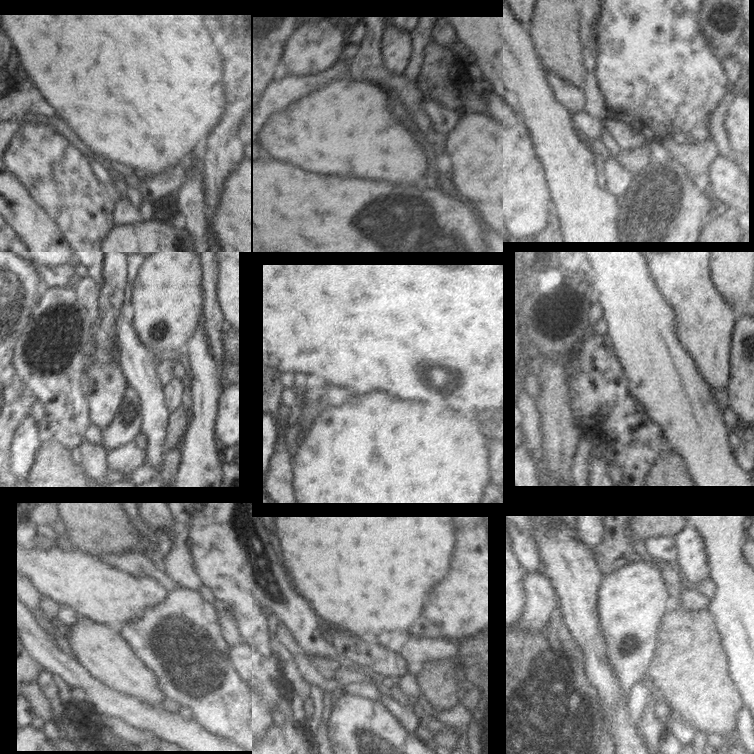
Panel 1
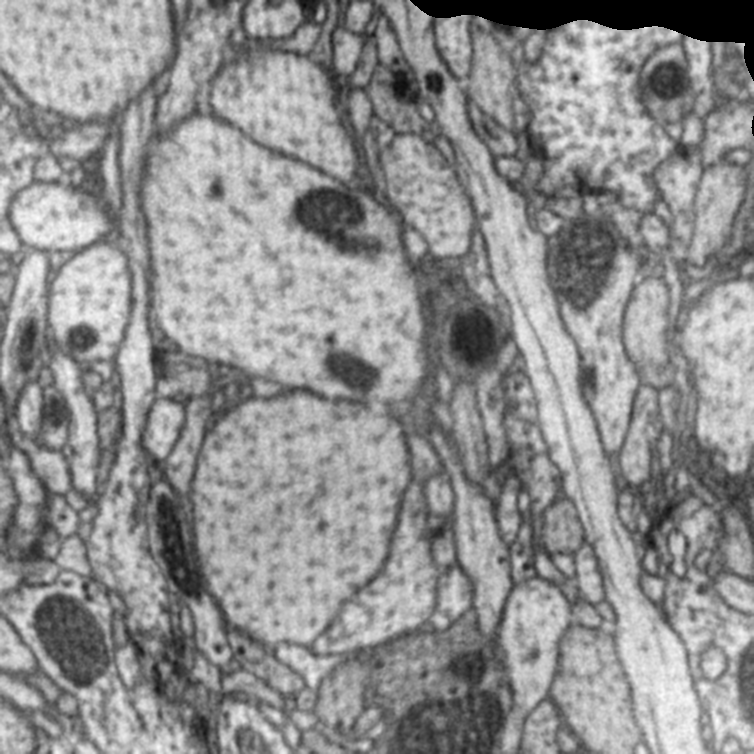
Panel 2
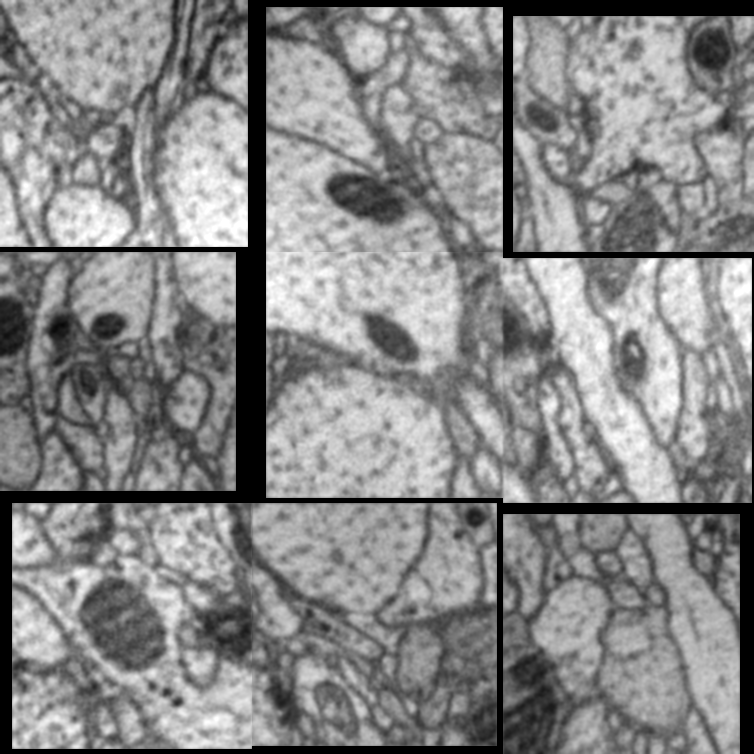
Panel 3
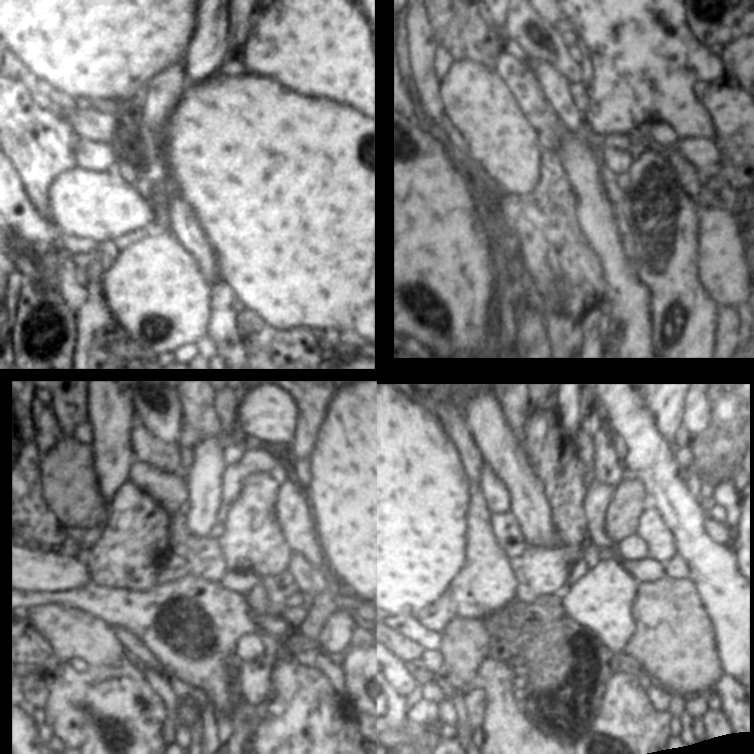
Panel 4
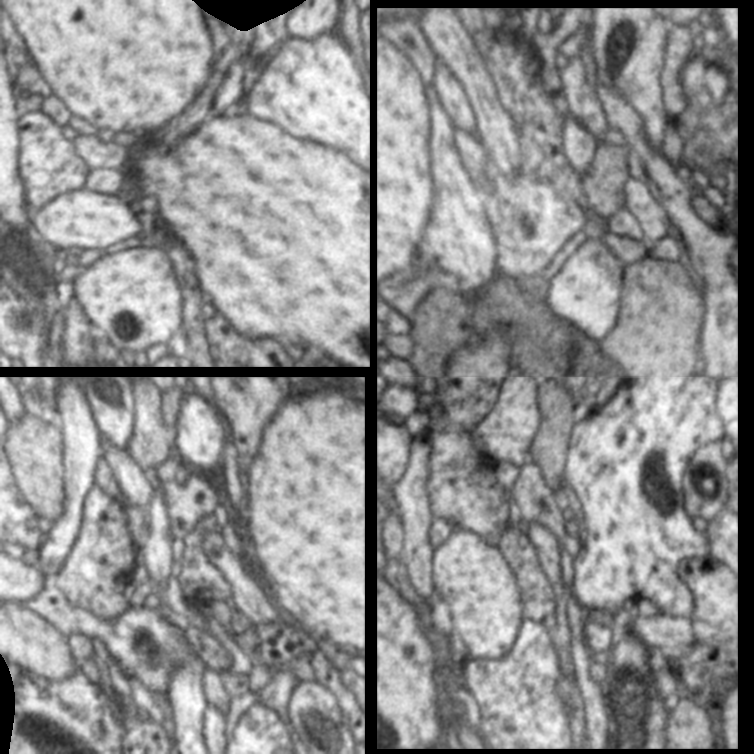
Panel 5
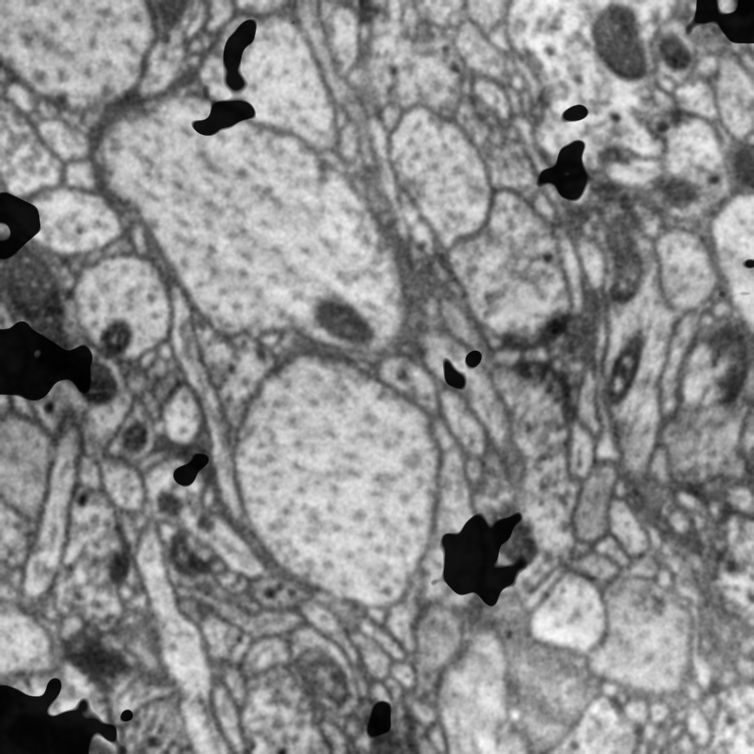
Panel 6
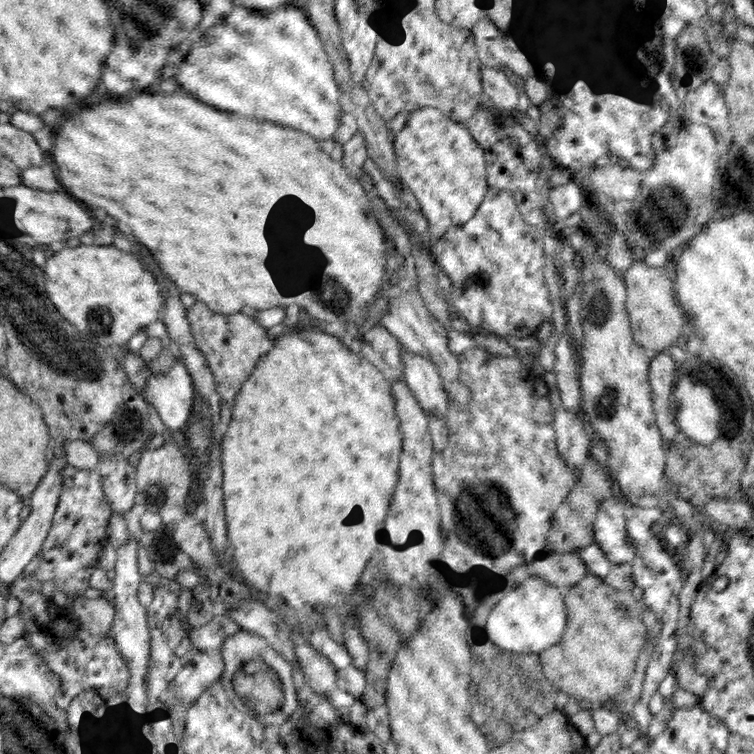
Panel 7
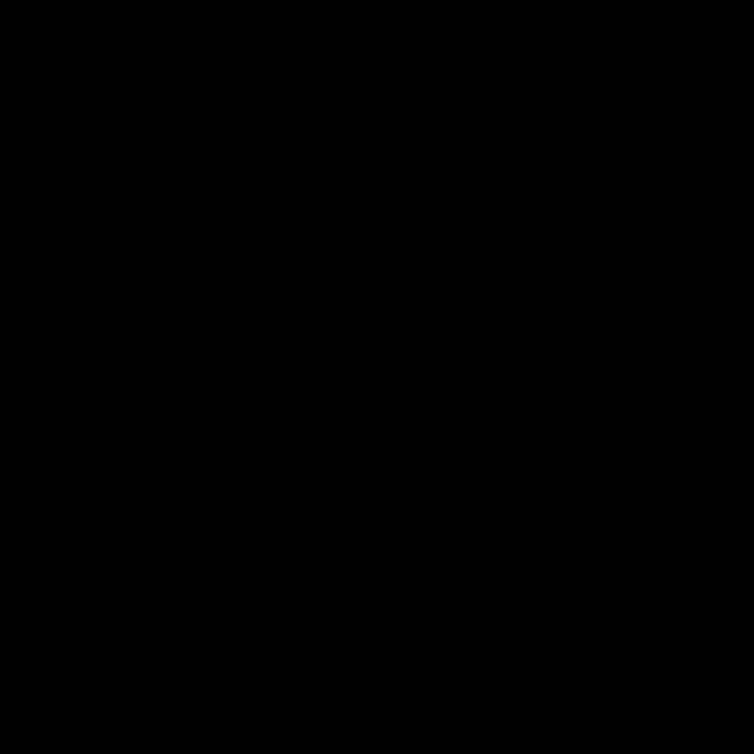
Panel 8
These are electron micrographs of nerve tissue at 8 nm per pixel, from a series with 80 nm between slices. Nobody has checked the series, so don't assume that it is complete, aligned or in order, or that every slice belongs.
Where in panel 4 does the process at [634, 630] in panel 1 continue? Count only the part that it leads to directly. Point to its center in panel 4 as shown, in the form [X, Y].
[600, 600]

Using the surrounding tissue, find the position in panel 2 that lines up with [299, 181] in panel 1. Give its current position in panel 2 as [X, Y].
[255, 157]

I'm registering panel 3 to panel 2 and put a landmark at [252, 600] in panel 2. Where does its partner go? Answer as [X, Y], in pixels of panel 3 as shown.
[320, 572]

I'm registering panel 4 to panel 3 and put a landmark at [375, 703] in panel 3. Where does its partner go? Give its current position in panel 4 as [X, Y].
[420, 694]

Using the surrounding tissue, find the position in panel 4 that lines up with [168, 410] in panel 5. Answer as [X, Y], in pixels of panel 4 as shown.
[218, 398]

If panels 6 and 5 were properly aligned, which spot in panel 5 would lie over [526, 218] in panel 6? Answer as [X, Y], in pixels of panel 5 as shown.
[542, 653]

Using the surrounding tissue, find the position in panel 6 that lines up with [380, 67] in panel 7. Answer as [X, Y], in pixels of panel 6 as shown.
[360, 68]

